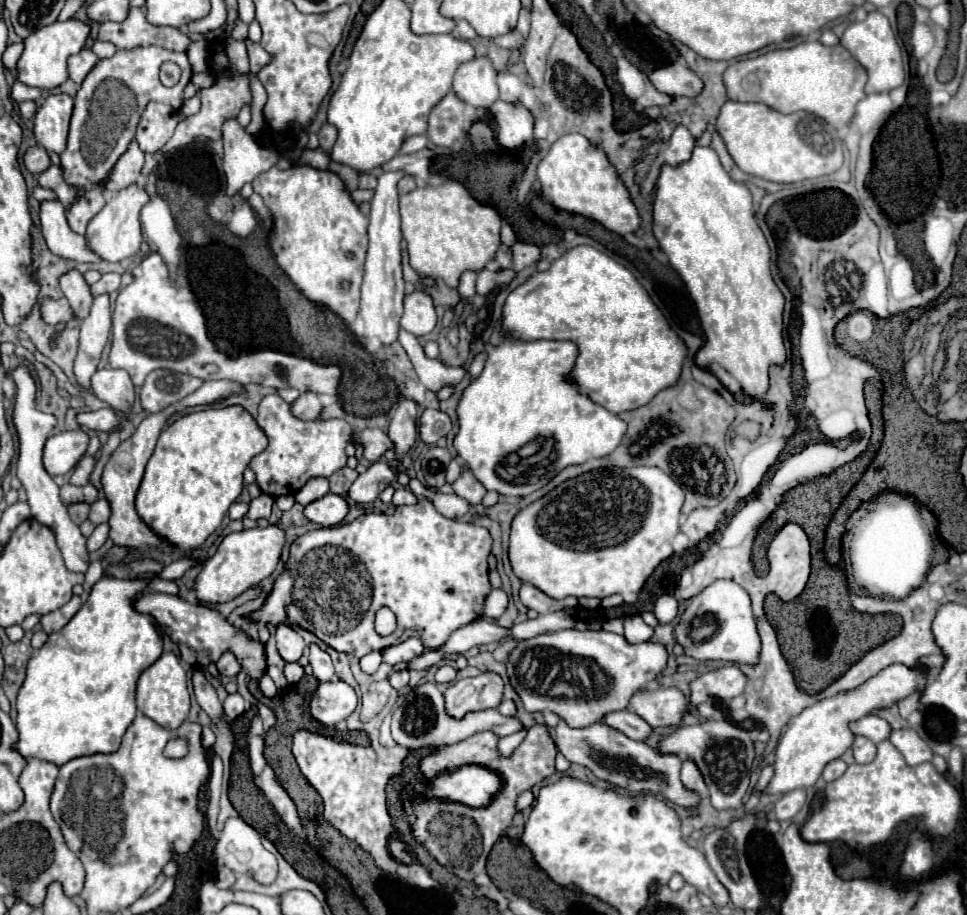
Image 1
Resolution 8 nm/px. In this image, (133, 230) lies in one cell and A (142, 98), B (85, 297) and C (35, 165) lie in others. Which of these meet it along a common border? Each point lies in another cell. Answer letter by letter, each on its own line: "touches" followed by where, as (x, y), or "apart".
A: touches (94, 215)
B: apart
C: apart

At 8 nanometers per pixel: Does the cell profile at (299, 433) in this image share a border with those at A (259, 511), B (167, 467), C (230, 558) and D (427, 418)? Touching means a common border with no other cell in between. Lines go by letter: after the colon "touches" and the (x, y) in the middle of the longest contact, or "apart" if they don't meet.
A: touches (269, 495)
B: touches (267, 440)
C: apart
D: apart

